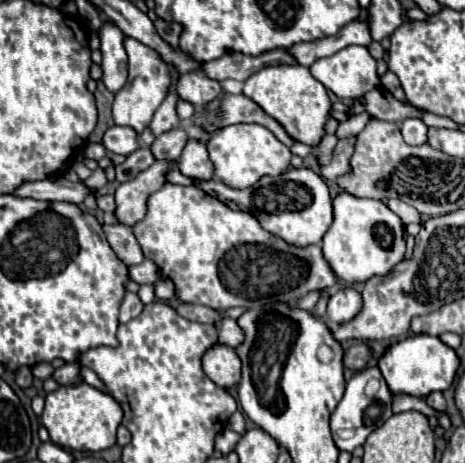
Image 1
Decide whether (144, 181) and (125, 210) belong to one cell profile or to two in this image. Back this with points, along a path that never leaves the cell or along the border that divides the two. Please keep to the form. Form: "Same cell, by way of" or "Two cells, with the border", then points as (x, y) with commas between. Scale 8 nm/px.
Same cell, by way of (140, 199)

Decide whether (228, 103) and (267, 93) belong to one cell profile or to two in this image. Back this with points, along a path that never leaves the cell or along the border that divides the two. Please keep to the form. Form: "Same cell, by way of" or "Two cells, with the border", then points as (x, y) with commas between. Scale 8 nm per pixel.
Two cells, with the border (243, 93), (248, 98), (254, 100), (268, 116), (277, 120), (279, 125), (283, 126), (283, 129), (286, 130), (288, 136), (295, 143)

